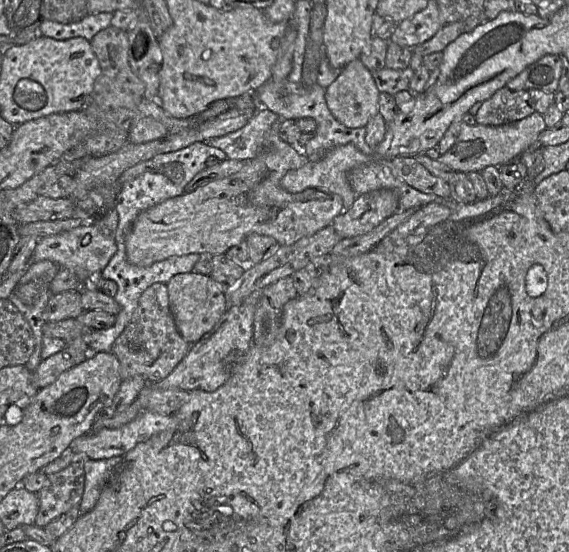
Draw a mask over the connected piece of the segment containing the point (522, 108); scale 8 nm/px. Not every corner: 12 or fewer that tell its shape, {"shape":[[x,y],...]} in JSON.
{"shape":[[504,86],[482,102],[477,124],[499,126],[536,111],[528,90]]}

